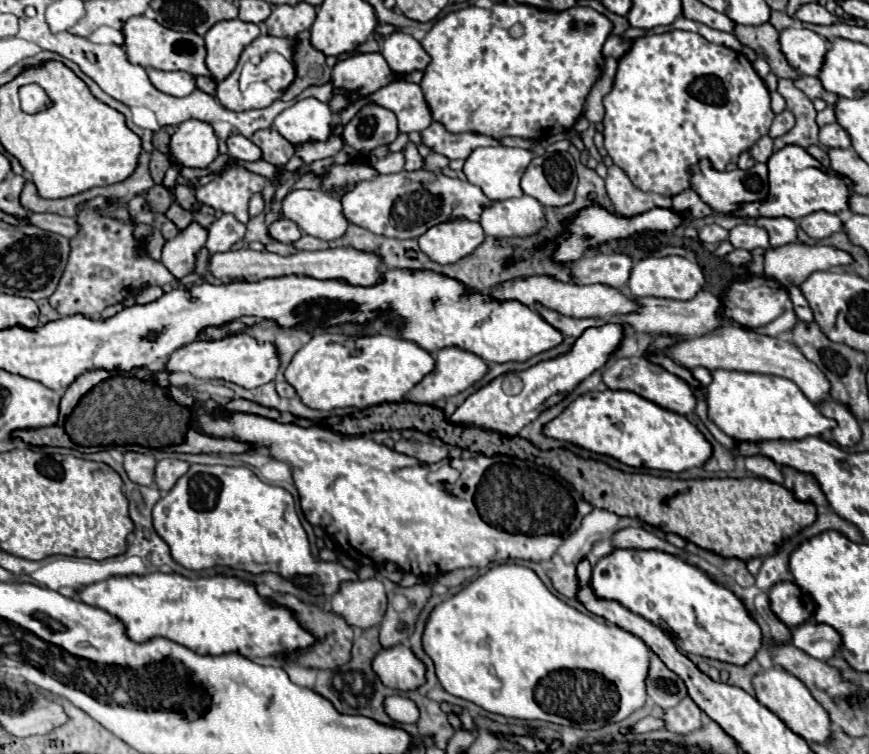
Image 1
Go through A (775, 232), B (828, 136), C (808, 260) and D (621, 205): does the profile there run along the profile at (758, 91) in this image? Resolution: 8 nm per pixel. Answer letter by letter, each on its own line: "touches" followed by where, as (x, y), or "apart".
A: apart
B: apart
C: apart
D: touches (636, 186)

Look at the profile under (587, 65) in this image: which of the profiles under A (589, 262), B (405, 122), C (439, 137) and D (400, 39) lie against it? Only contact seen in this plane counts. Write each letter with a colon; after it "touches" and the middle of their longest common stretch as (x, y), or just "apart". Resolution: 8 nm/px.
A: apart
B: touches (426, 102)
C: touches (464, 132)
D: touches (427, 54)

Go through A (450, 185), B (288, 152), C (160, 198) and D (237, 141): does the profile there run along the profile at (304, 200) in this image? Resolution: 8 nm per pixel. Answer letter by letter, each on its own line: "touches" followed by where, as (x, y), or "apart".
A: touches (343, 212)
B: apart
C: apart
D: apart

